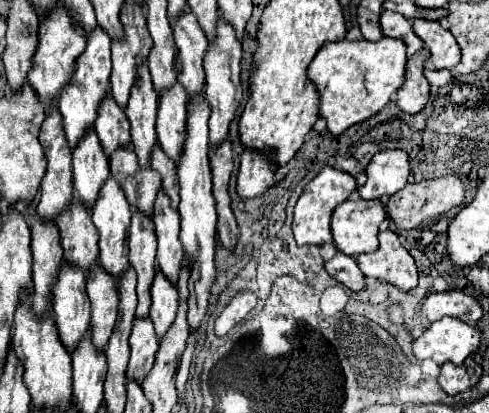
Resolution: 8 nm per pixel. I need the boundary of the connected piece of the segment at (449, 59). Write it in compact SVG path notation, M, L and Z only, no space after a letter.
M415 18L413 30L431 50L431 58L424 64L425 69L443 70L443 68L453 68L457 66L457 62L461 62L461 50L453 34L445 30L439 22Z

